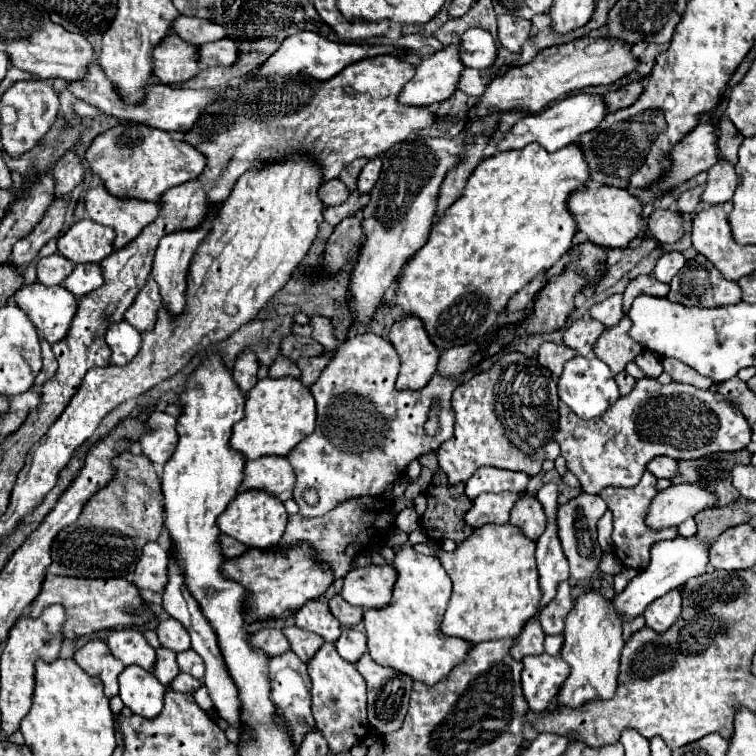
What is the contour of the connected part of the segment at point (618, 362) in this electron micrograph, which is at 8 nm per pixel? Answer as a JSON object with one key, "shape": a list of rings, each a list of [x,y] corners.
{"shape":[[[624,316],[616,326],[606,328],[594,346],[594,354],[608,364],[614,376],[622,372],[626,364],[642,352],[642,348],[628,336],[628,330],[630,330],[630,318]]]}

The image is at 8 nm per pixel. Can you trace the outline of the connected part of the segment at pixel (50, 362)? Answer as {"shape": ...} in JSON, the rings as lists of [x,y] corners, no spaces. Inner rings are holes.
{"shape":[[[42,338],[40,340],[40,346],[42,346],[42,370],[40,370],[40,374],[38,374],[38,378],[34,380],[34,384],[36,386],[42,386],[42,382],[46,382],[48,378],[52,378],[54,376],[54,372],[56,372],[56,358],[54,358],[54,352],[52,352],[52,346]]]}

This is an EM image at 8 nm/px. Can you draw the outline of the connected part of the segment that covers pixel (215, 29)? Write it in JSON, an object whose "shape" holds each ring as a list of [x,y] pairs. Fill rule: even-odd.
{"shape":[[[178,16],[170,30],[192,46],[200,46],[204,42],[214,42],[214,40],[220,40],[222,36],[226,36],[224,26],[214,24],[210,20],[202,20],[202,18],[192,18],[192,16]]]}

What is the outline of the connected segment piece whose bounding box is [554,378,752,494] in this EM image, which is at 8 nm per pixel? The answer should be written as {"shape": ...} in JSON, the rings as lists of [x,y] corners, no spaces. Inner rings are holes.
{"shape":[[[640,378],[630,394],[620,396],[614,402],[614,406],[610,406],[610,410],[606,410],[598,418],[582,420],[566,404],[560,404],[558,412],[560,412],[558,432],[554,440],[562,448],[566,468],[580,480],[582,492],[586,494],[598,494],[606,486],[634,486],[642,478],[644,466],[656,456],[690,460],[714,452],[736,452],[746,448],[752,436],[750,424],[746,422],[742,412],[732,402],[722,398],[722,394],[710,390],[698,390],[690,384],[678,384],[678,382],[664,386],[652,378]]]}

